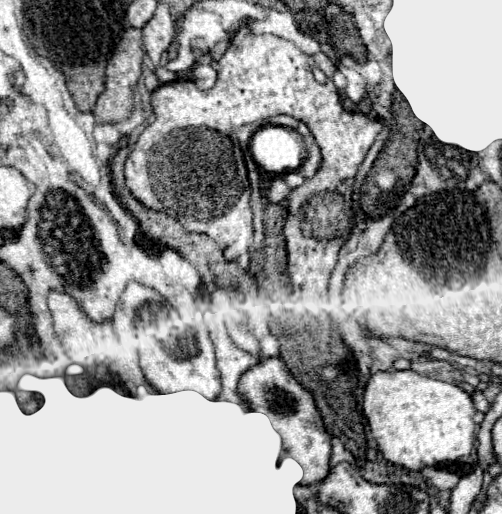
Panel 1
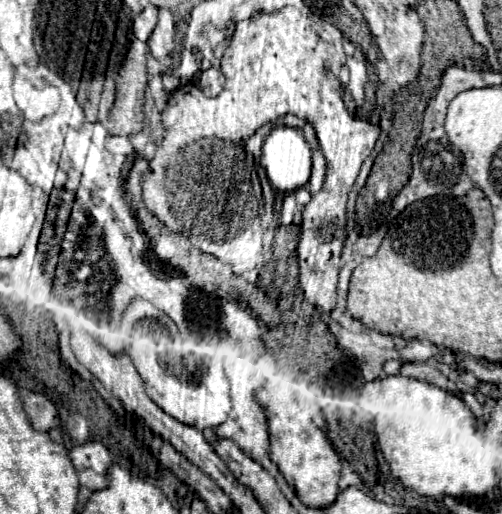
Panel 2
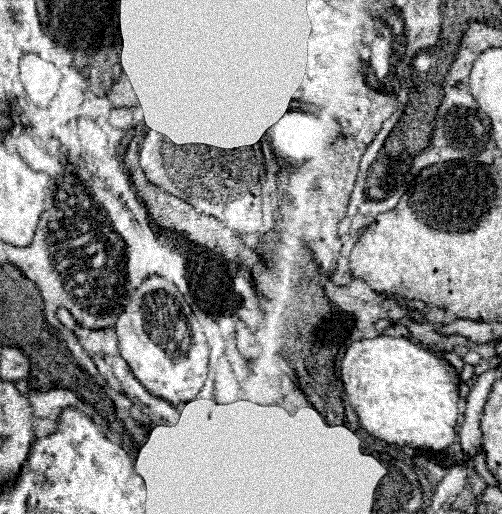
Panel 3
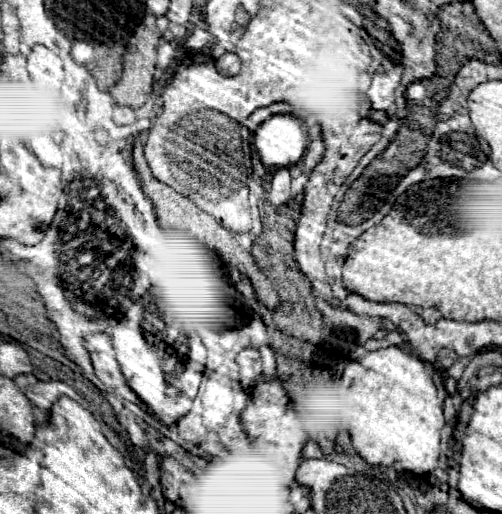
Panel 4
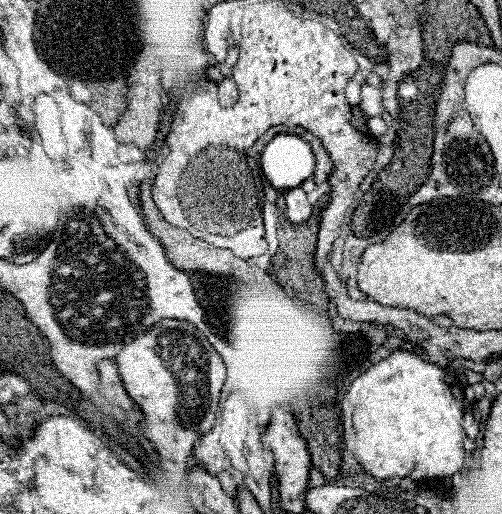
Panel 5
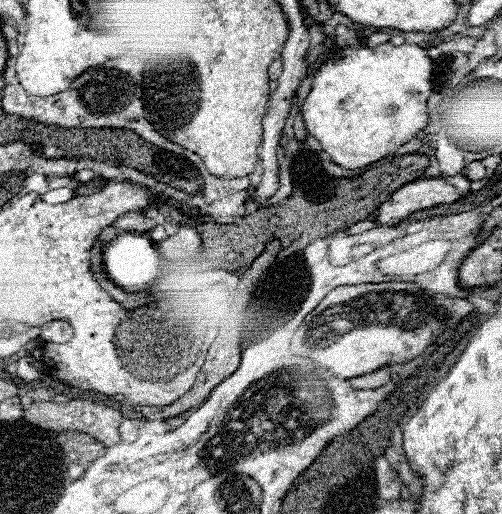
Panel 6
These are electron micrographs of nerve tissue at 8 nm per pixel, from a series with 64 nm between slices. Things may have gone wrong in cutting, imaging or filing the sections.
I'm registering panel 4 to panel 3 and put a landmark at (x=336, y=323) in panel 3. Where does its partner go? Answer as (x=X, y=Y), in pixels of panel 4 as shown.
(x=337, y=344)

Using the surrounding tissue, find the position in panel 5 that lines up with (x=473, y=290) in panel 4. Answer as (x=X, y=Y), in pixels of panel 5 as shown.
(x=482, y=301)

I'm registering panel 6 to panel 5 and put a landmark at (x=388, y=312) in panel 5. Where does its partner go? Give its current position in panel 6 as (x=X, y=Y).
(x=271, y=138)

